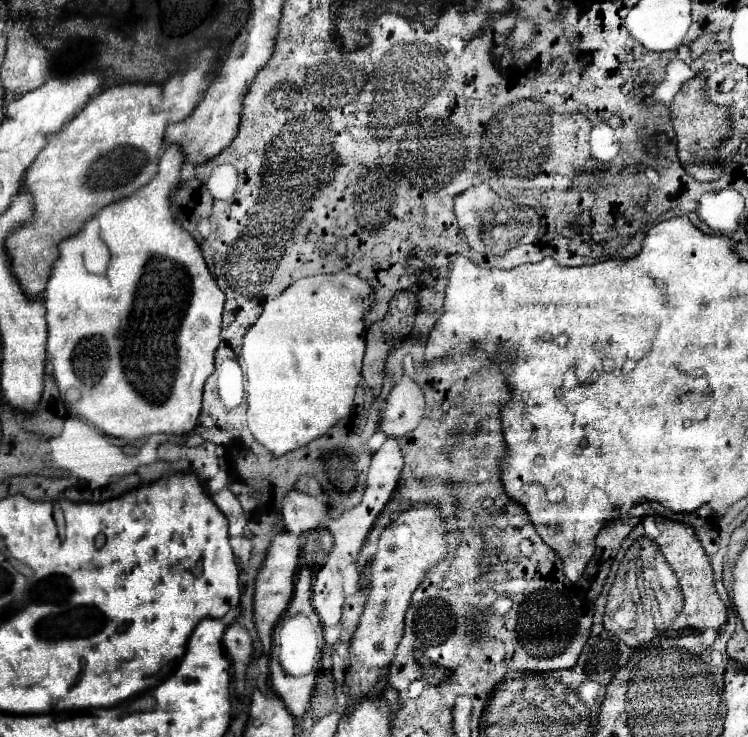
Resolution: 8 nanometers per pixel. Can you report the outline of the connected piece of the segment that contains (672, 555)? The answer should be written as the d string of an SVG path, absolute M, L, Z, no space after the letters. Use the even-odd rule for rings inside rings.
M654 516L654 520L658 526L658 536L654 538L654 542L660 546L668 564L674 568L682 586L682 594L684 594L684 608L674 620L674 630L686 630L686 628L692 628L692 630L716 628L718 630L726 622L726 604L716 592L714 570L712 570L708 554L702 548L702 542L698 540L696 530L690 524L684 524L672 518Z

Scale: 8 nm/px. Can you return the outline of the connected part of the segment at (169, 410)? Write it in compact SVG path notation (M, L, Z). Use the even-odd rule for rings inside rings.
M168 144L164 146L164 152L160 156L160 164L158 164L158 172L156 176L142 188L138 188L132 196L112 202L108 206L104 206L98 214L98 226L100 226L100 238L108 244L112 260L110 266L104 274L96 276L86 272L84 264L82 264L82 256L74 250L64 248L64 244L60 244L60 256L54 262L52 274L48 278L46 290L44 290L44 302L46 302L46 322L48 322L48 346L46 352L52 360L52 376L60 388L60 396L64 400L64 404L68 406L70 412L82 416L86 422L90 422L92 426L96 426L102 434L114 436L114 438L124 438L124 440L138 440L138 438L146 438L152 434L160 434L160 432L168 432L168 434L184 434L184 432L192 432L200 414L200 406L202 406L202 388L206 378L212 374L214 370L214 352L220 344L220 318L222 318L222 308L224 308L224 294L222 290L216 286L214 278L210 276L210 270L202 258L202 252L196 244L196 240L176 222L172 210L170 210L170 196L172 192L180 186L182 180L182 168L184 168L186 160L184 160L184 152L182 148L178 148L176 144Z

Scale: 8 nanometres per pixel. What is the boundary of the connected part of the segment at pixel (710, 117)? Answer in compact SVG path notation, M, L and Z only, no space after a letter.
M694 76L684 84L672 102L672 122L676 130L678 156L688 176L698 182L714 182L724 174L724 164L718 162L718 146L732 134L732 116L728 108L718 108L706 98L706 78Z

